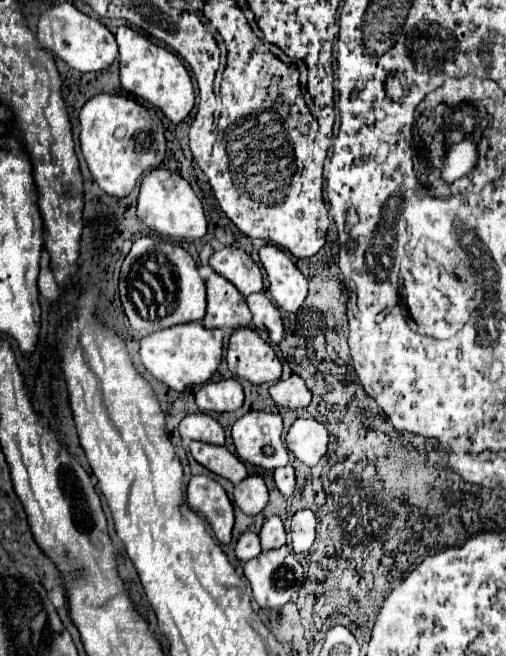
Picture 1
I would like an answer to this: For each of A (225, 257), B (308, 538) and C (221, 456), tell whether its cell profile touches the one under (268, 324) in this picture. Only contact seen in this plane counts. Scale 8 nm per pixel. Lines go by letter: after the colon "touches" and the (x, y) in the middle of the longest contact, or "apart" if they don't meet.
A: touches (254, 292)
B: apart
C: apart

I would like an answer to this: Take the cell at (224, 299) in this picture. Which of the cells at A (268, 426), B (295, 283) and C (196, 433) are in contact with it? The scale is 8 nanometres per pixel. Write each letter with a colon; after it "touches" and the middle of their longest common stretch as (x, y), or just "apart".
A: apart
B: apart
C: apart

